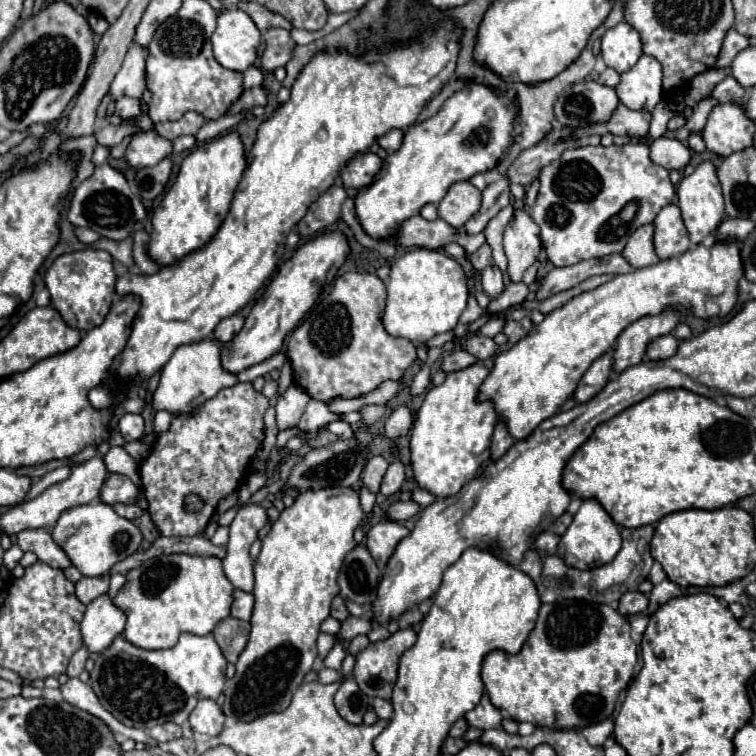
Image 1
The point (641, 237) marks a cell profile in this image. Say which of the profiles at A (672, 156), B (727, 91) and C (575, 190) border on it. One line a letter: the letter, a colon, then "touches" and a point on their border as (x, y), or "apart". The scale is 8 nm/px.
A: apart
B: apart
C: touches (633, 232)

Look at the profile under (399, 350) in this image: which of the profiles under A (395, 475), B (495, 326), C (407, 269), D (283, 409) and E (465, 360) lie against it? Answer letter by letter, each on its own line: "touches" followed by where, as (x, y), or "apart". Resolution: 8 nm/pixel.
A: apart
B: apart
C: touches (386, 329)
D: touches (302, 389)
E: apart

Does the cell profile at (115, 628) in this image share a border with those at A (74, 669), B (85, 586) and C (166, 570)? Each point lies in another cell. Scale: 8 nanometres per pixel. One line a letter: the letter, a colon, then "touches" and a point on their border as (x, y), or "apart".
A: touches (87, 649)
B: touches (95, 598)
C: touches (123, 613)

